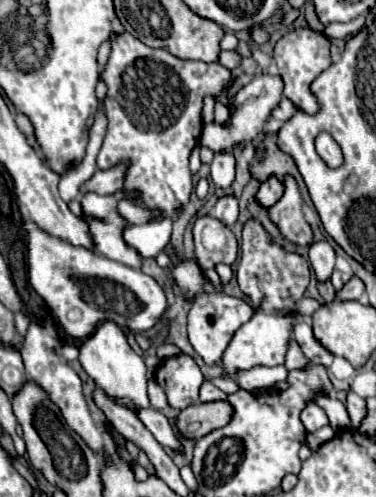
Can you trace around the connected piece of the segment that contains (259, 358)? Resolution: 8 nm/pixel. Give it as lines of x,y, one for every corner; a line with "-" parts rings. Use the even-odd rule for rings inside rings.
254,312
254,316
240,326
236,336
232,338
232,344
224,352
224,376
234,376
236,370
246,370
252,366
278,366
284,364
286,350
290,346
290,336
292,328
298,322
296,312
286,312
286,314
264,314
264,312

